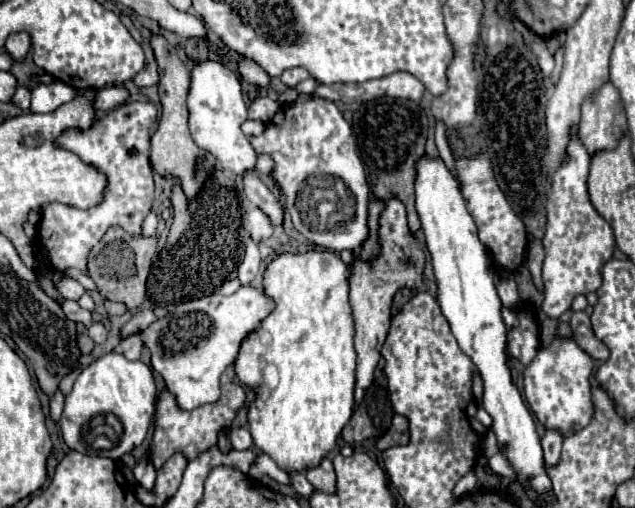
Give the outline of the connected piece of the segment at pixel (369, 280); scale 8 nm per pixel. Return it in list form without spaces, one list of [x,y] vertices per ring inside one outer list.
[[[398,198],[386,202],[386,208],[380,216],[380,244],[382,254],[376,262],[354,262],[350,274],[350,308],[354,320],[354,348],[358,354],[356,360],[356,388],[354,388],[354,408],[366,396],[366,388],[374,382],[374,372],[380,362],[380,350],[390,330],[390,306],[396,290],[400,288],[420,288],[424,272],[424,250],[418,244],[416,236],[408,230],[406,208]]]

